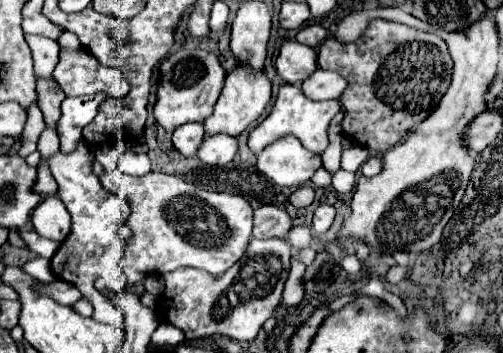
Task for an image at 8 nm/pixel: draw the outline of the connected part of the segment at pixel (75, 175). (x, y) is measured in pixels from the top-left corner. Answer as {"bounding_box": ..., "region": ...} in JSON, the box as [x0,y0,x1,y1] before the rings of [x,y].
{"bounding_box":[49,138,129,322],"region":[[[83,138],[73,152],[61,152],[57,150],[49,158],[49,168],[53,178],[59,184],[59,200],[65,204],[73,218],[71,234],[61,244],[57,254],[51,260],[51,268],[57,274],[57,278],[77,286],[83,296],[93,304],[92,318],[99,322],[110,321],[111,314],[102,314],[101,302],[107,302],[107,298],[95,290],[95,280],[101,276],[101,270],[105,266],[105,254],[111,248],[115,240],[115,230],[121,222],[127,222],[129,218],[129,204],[125,198],[105,190],[99,182],[99,176],[93,174],[94,150],[87,146]]]}

